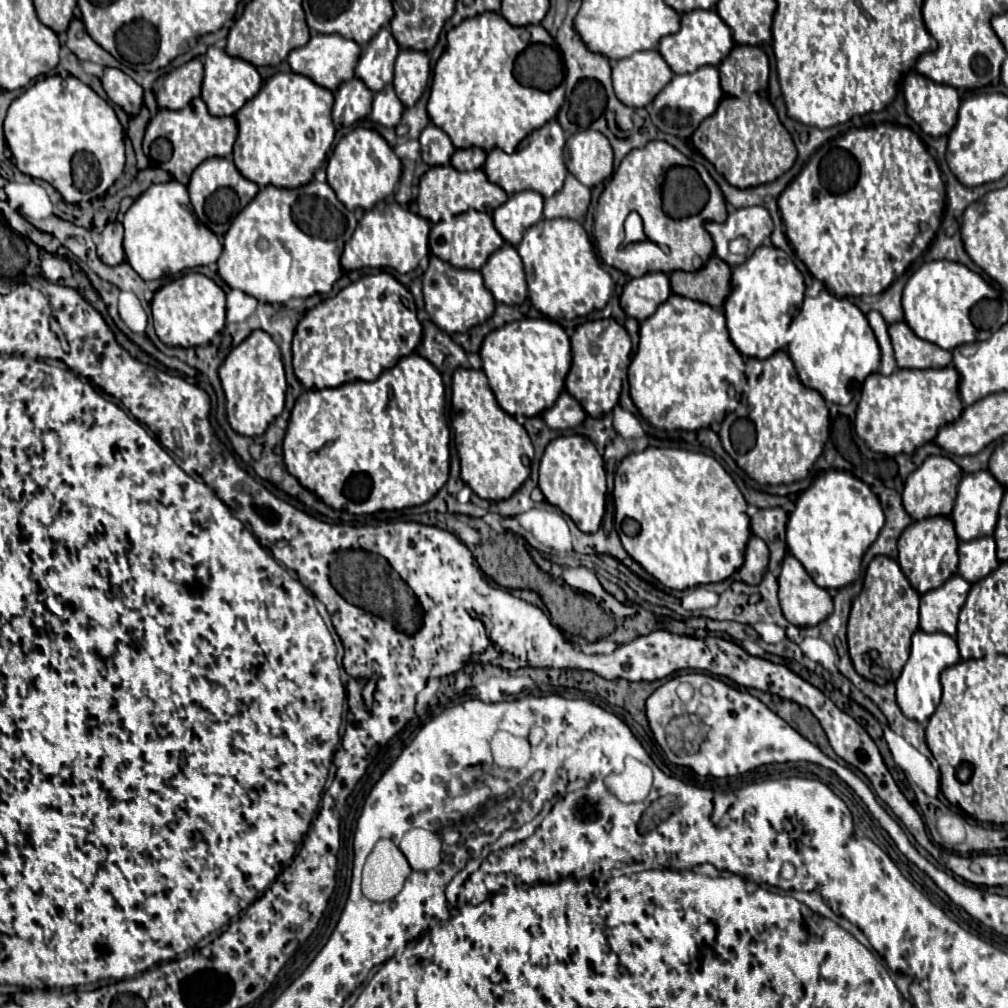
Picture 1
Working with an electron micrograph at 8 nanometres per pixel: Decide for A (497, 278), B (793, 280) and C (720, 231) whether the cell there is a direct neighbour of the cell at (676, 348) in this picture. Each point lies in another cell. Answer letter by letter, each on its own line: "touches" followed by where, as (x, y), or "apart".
A: apart
B: touches (730, 336)
C: apart

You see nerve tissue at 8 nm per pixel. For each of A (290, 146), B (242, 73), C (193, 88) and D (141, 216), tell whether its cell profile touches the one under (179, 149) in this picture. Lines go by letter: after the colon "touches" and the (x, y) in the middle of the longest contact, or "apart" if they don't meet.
A: touches (236, 135)
B: touches (210, 112)
C: touches (178, 109)
D: touches (178, 181)

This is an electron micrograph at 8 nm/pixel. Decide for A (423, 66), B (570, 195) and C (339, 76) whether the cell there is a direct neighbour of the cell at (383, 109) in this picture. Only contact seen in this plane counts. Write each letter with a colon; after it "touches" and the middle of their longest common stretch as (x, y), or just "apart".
A: touches (396, 95)
B: apart
C: apart

